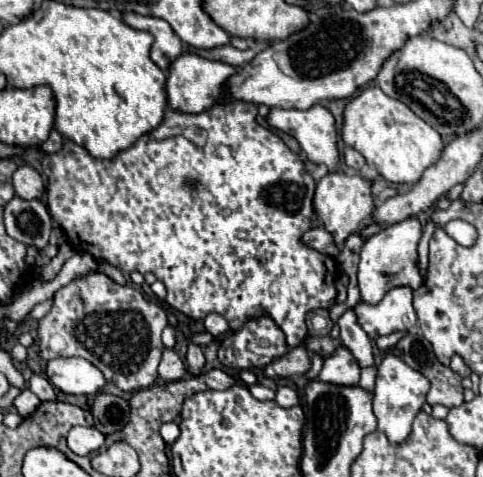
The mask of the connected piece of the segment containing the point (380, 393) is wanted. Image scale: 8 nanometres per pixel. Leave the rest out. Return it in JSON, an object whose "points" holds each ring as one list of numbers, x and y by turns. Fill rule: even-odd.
{"points":[[386,354,382,364,378,366,378,376,376,376,376,386,374,386,374,414,378,418,378,430,388,436,392,444,400,444,408,438,412,432,412,422,416,414,422,410,422,404,426,402,426,394,430,390,430,380,410,368,400,356,396,354]]}

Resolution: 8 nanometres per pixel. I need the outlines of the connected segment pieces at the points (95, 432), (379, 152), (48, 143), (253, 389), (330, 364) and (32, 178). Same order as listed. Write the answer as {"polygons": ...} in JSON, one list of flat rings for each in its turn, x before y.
{"polygons":[[[74,426,68,434,68,448,80,456,96,452,104,444,104,434,94,426]],[[378,86,362,88,358,96,346,104,342,140,350,148,358,150,370,168,378,170,388,182,394,184,418,182,422,172,440,158,444,148,440,134,430,124,418,118,400,100,386,96]],[[50,130,50,136,38,146,42,152,56,152,56,150,60,150,60,146,62,146,62,136,60,136,60,132,58,130]],[[258,383,248,387,248,390,253,395,253,397,260,401,274,398,274,392,270,388,267,388]],[[336,346,334,352,324,360,322,372,318,376,324,382,342,384,342,386,354,386,360,380,360,366,352,352,346,346]],[[20,166,14,176,14,190,16,190,16,196,22,198,22,200,40,200,42,194,44,194,44,182,42,182,42,176,30,168,30,166]]]}

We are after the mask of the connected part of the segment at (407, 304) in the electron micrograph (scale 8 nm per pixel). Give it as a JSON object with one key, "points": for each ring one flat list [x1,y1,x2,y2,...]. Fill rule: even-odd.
{"points":[[398,286,388,290,386,296,374,306,360,302,354,312,358,316,358,324,370,338,378,338,394,330,410,330,416,326,410,286]]}

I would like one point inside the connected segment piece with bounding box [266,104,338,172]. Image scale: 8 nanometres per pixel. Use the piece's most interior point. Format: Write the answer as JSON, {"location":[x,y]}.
{"location":[314,129]}

